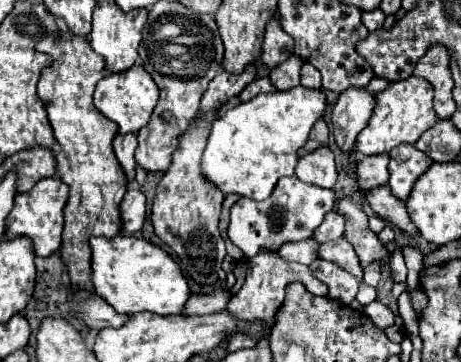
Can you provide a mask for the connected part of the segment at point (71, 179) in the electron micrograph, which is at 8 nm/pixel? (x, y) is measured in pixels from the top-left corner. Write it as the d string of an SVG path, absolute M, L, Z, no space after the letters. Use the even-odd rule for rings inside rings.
M61 33L61 41L55 43L53 37L45 37L43 41L37 43L37 49L43 53L49 53L53 57L53 63L49 67L45 67L41 71L41 79L39 79L39 99L45 103L47 115L49 115L49 123L55 131L55 139L59 143L59 153L57 153L57 173L61 175L63 183L67 183L71 187L69 193L69 201L65 207L65 229L63 229L63 247L61 247L61 259L67 267L67 275L71 279L71 289L73 291L87 291L87 293L95 293L93 289L93 271L91 271L91 247L89 247L89 239L91 237L117 237L123 229L123 221L121 221L121 211L119 211L119 203L123 199L123 195L127 193L127 175L123 173L123 169L119 167L119 161L115 159L113 153L113 137L117 135L117 127L113 121L109 121L103 113L97 111L97 107L93 105L93 91L97 81L103 77L103 57L99 57L87 43L87 39L73 35L73 33Z

